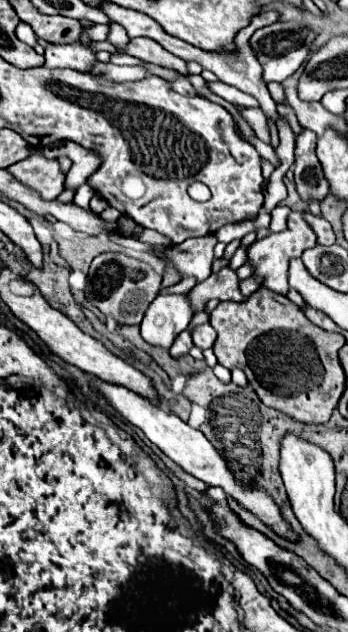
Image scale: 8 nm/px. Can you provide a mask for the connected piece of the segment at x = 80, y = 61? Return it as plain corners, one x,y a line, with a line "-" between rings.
82,33
80,41
72,45
50,45
44,53
46,67
70,67
78,71
90,71
92,63
96,61
94,51
82,47
84,41
90,41
86,33

